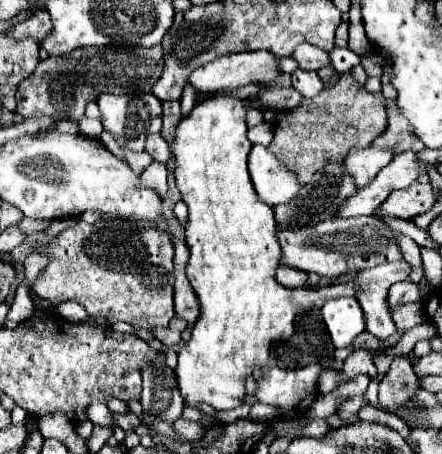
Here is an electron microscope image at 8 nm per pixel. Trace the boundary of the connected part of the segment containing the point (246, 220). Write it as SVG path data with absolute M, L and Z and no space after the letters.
M215 93L211 99L197 103L193 111L181 119L175 131L173 153L177 159L175 179L185 205L189 207L189 221L185 225L187 247L191 251L187 263L187 277L199 299L199 319L193 325L191 339L179 351L179 363L175 367L179 391L187 405L207 403L213 409L235 409L245 395L245 377L255 367L263 367L269 357L269 347L275 339L293 335L293 321L301 309L323 307L327 299L339 295L353 295L353 283L335 283L323 289L287 289L281 287L273 273L279 265L281 247L277 245L277 223L273 209L259 201L255 195L251 177L247 173L247 159L251 143L247 139L245 125L247 107L241 99Z

